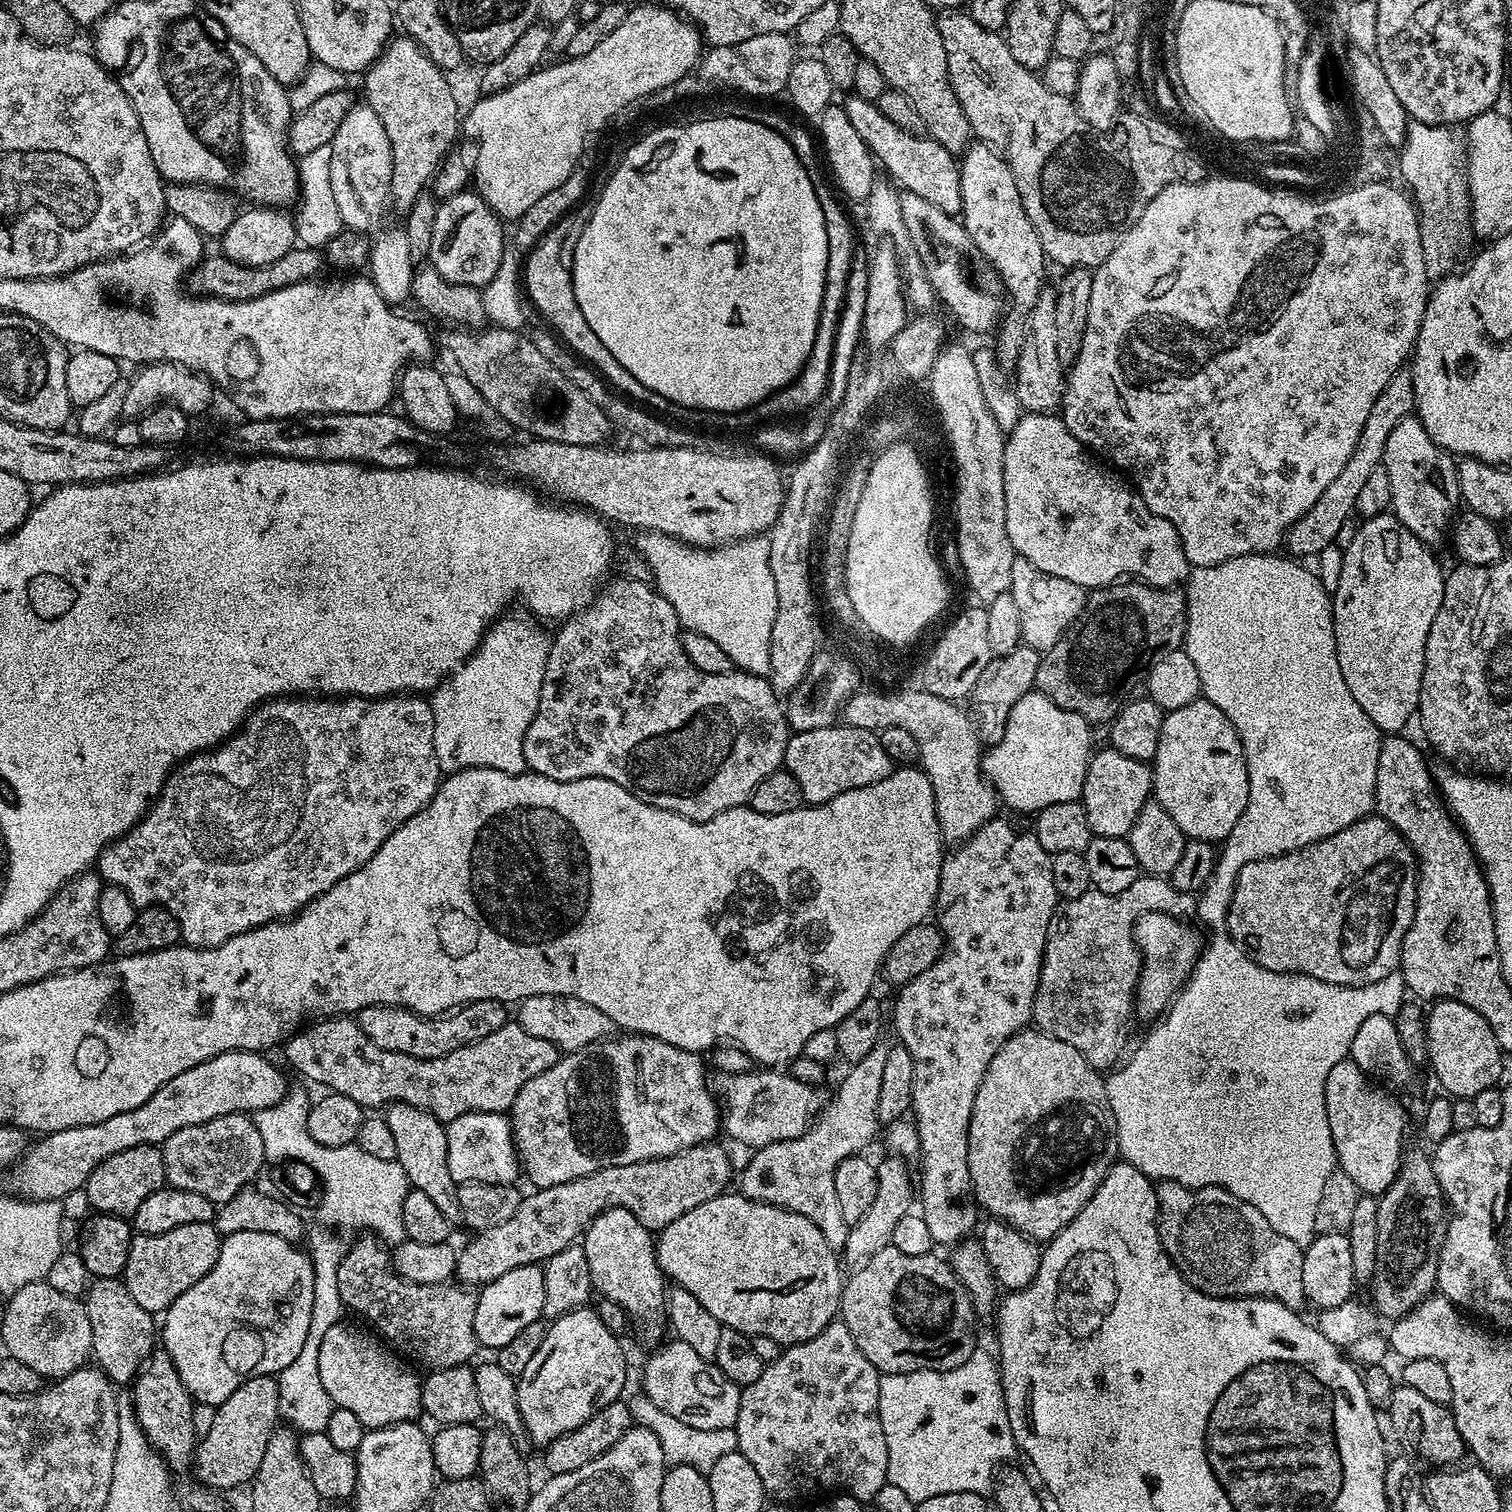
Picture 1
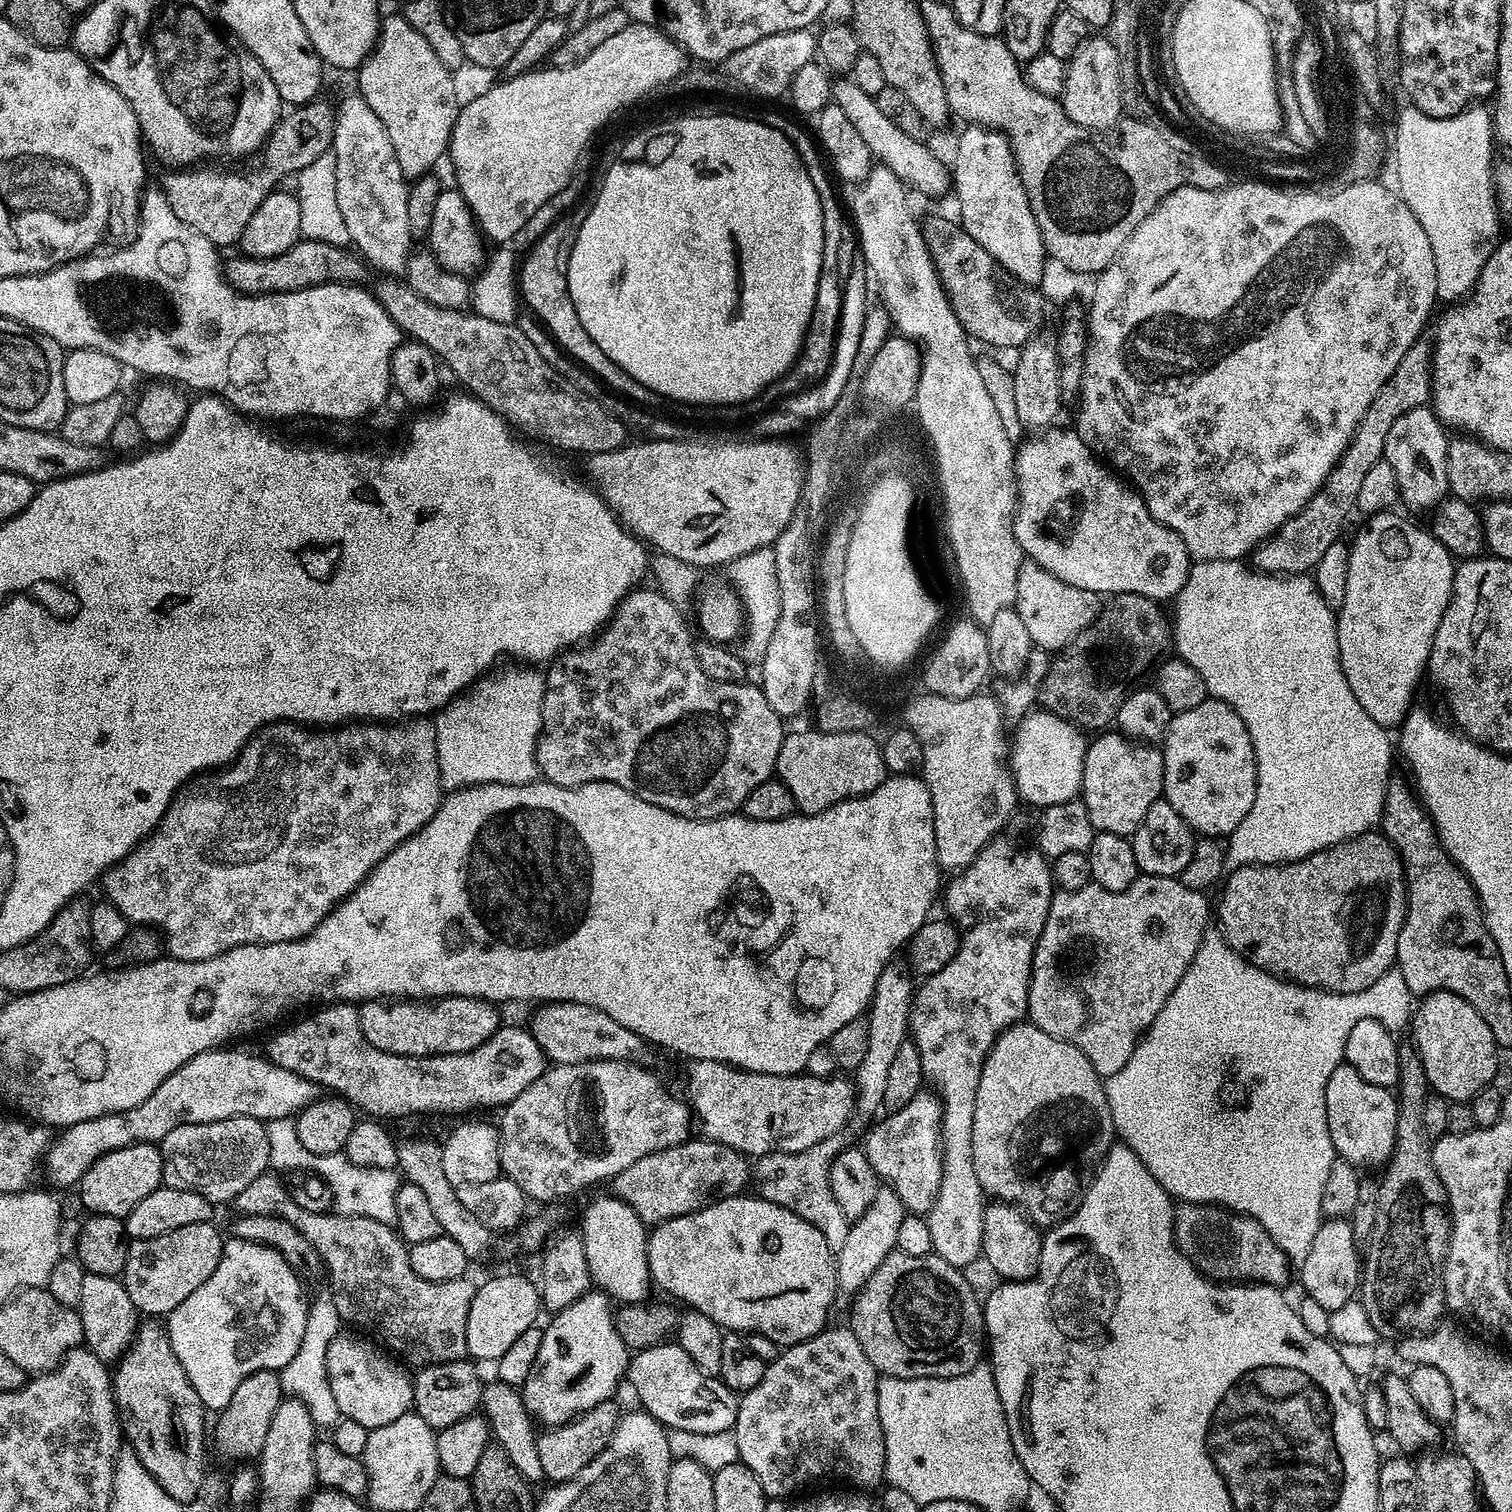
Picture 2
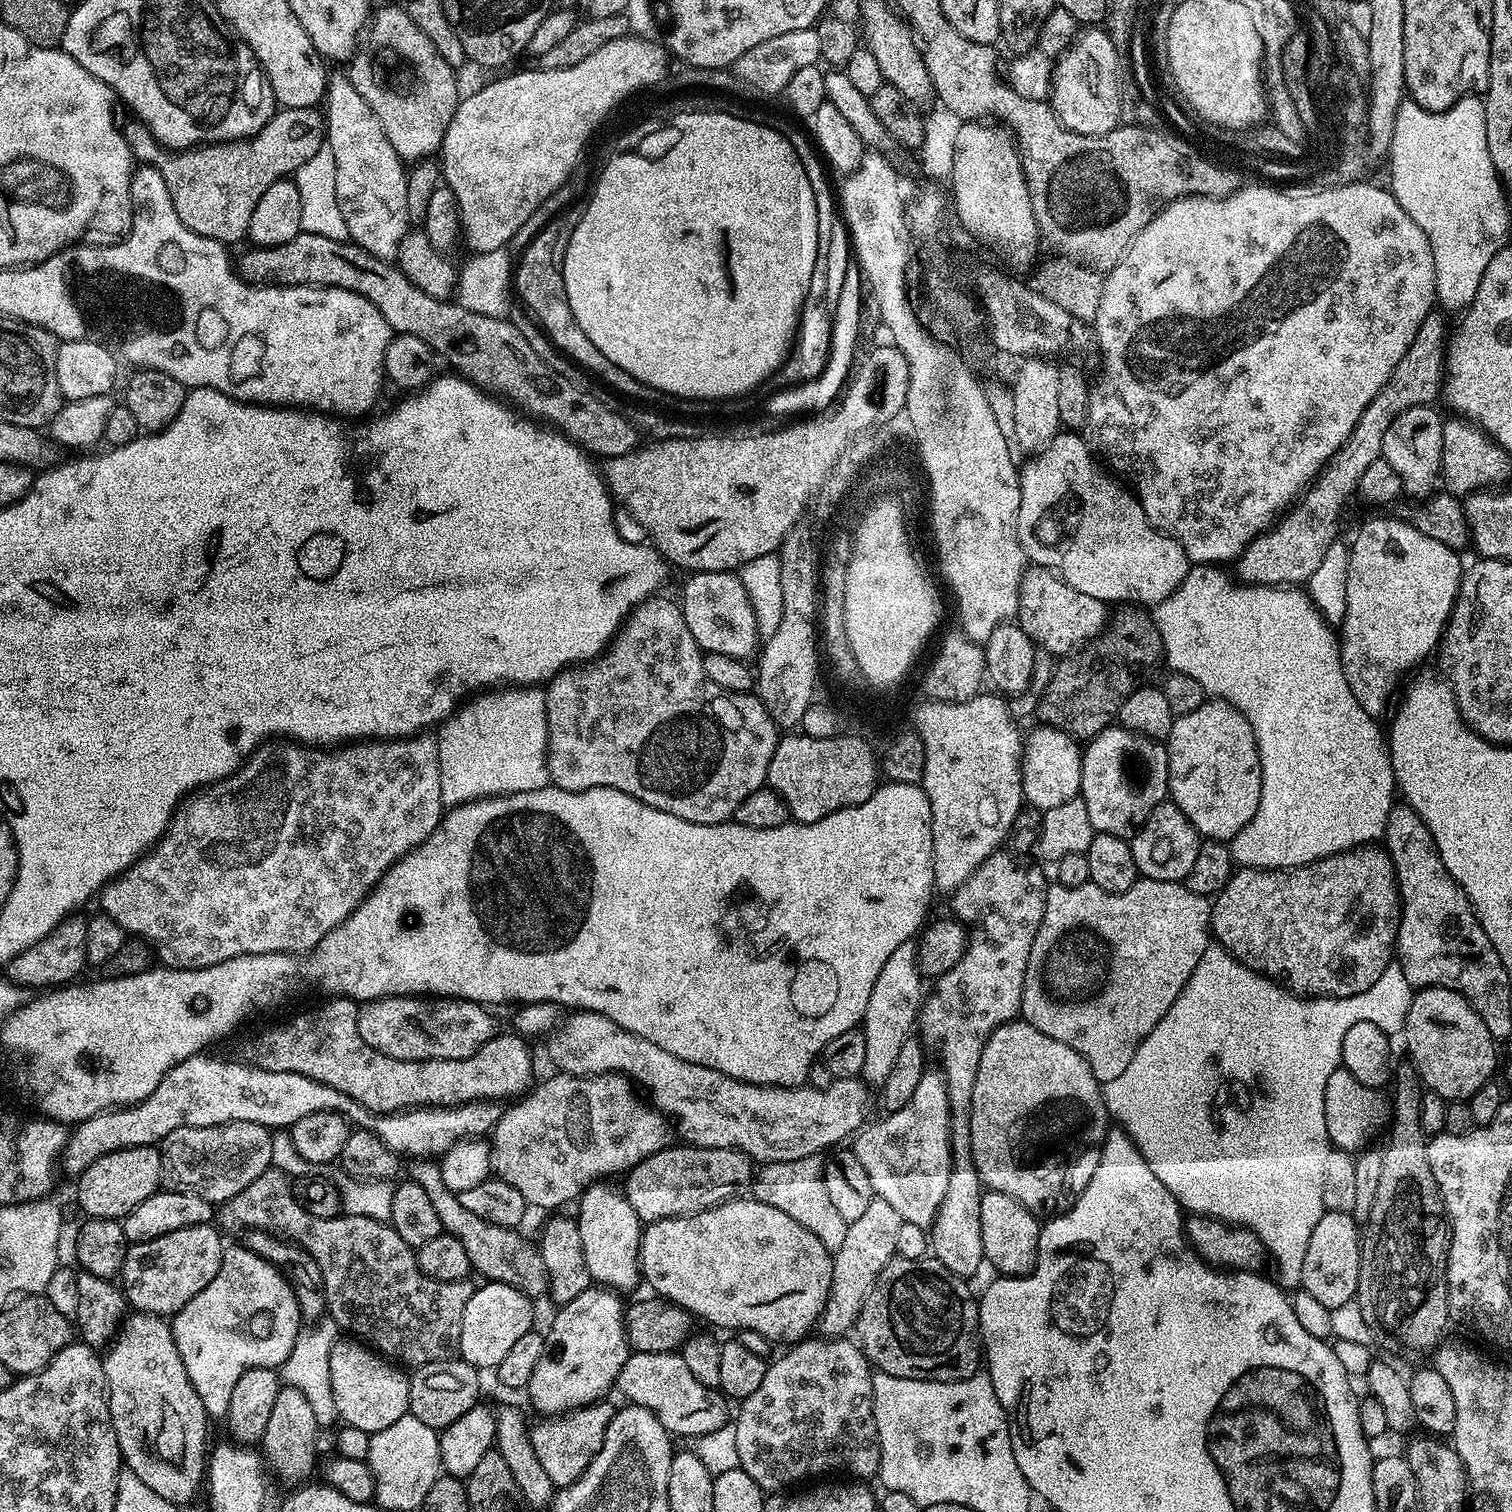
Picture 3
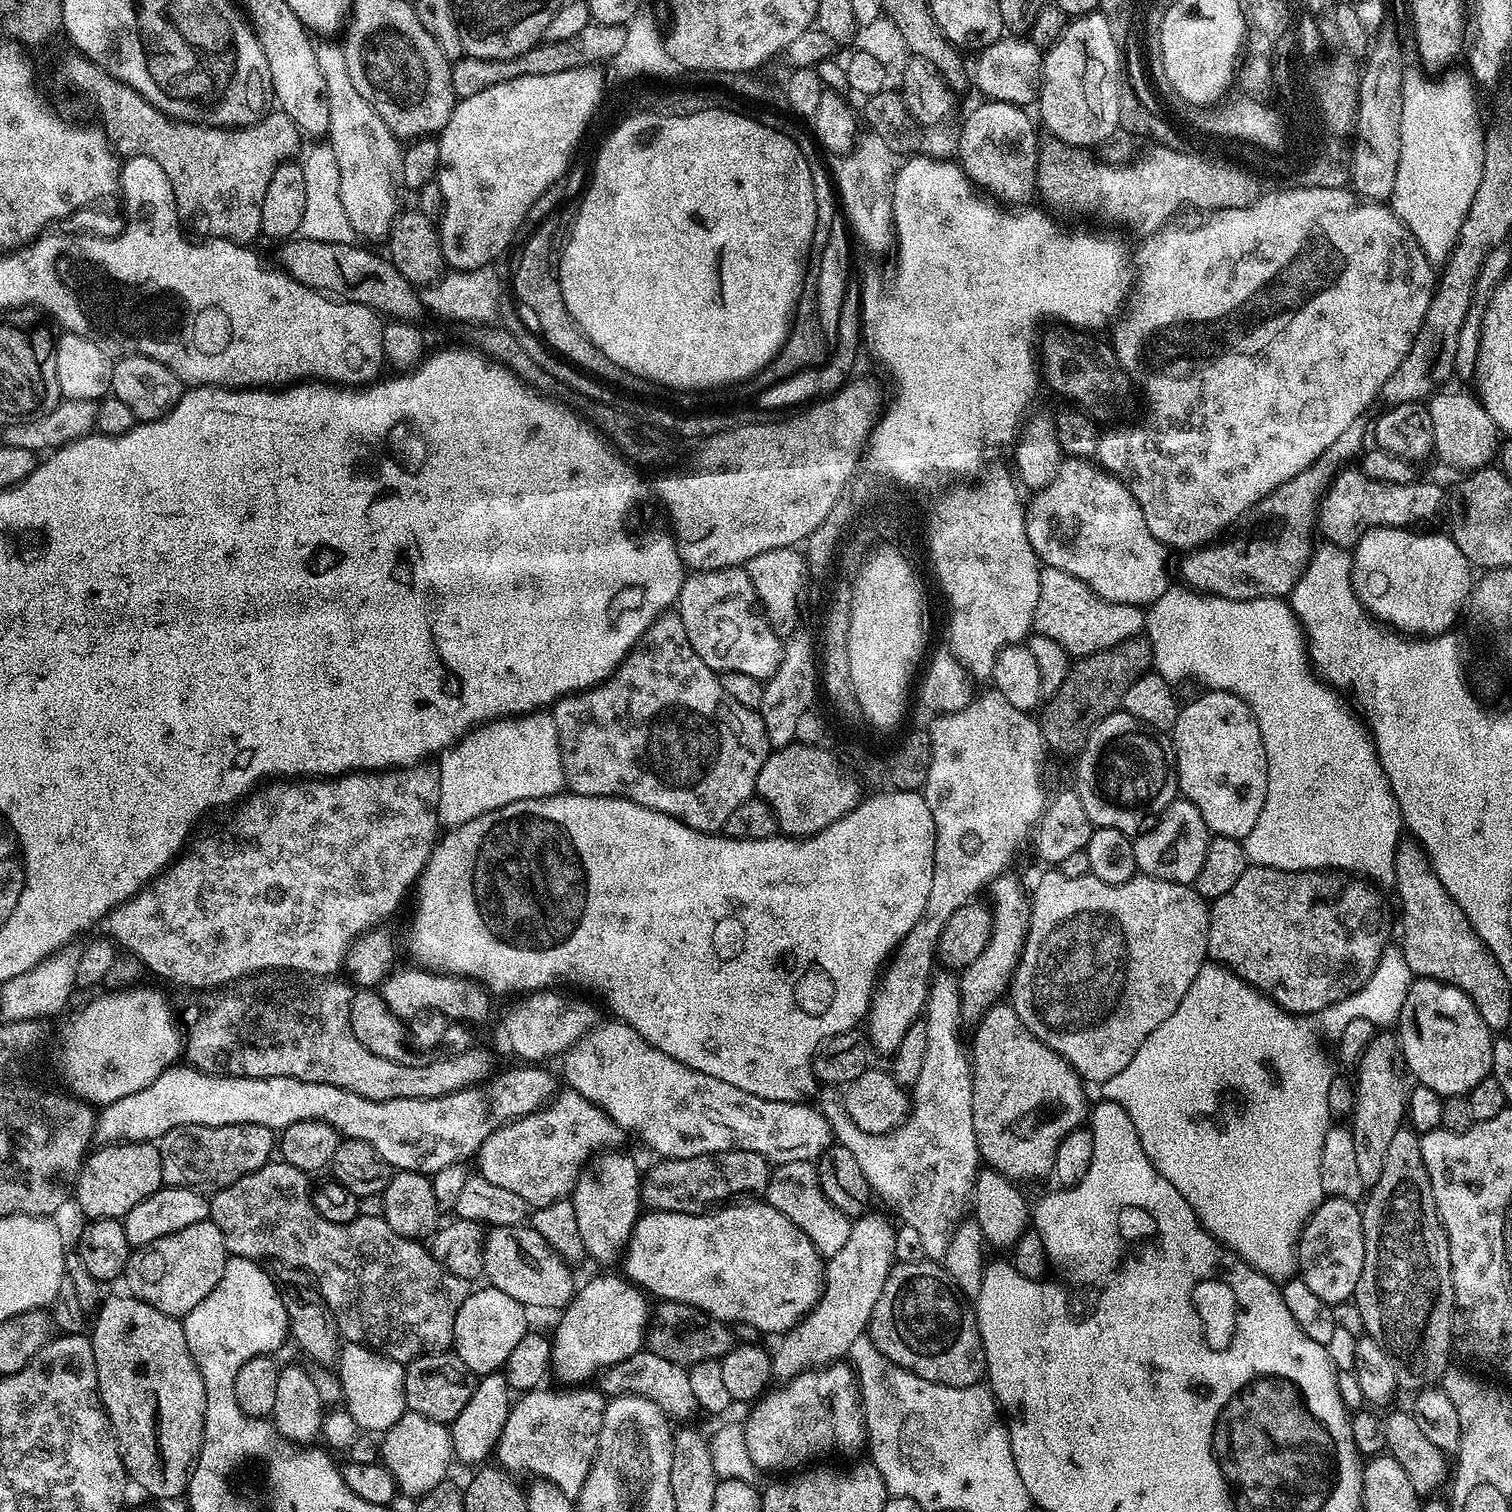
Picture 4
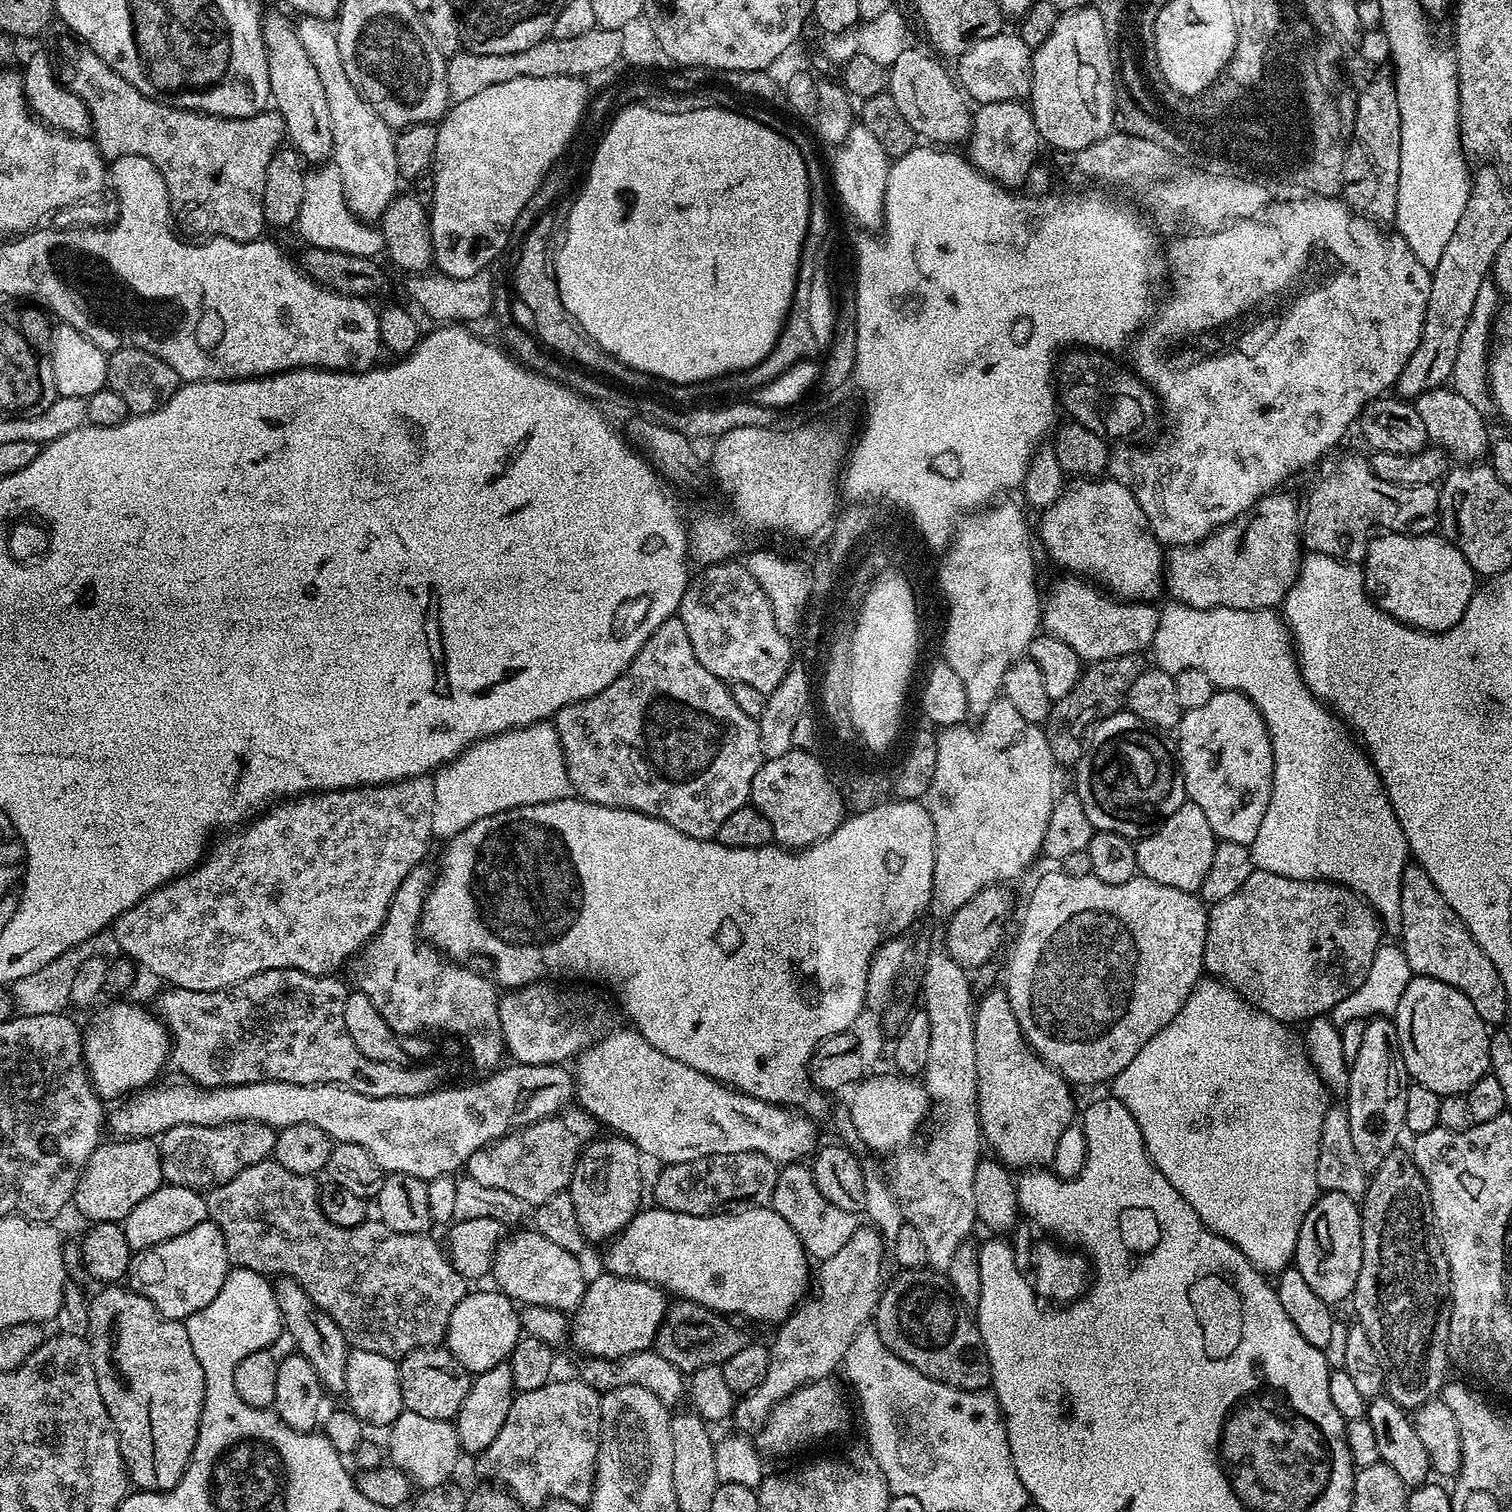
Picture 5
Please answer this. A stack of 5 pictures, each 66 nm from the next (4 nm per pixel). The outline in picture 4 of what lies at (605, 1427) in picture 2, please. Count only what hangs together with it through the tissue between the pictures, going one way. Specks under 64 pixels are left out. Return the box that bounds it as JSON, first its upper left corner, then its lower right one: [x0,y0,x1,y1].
[494,1386,606,1498]

